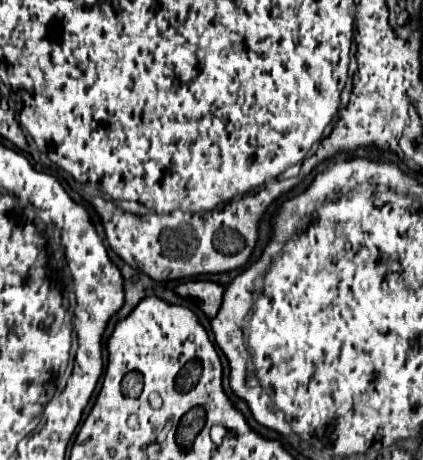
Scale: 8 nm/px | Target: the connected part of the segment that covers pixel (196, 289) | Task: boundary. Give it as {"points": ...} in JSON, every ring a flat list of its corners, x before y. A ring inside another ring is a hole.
{"points":[[189,280,181,282,175,292,181,298,195,298,201,304,201,310,205,312,207,318,215,318,219,308,221,308,221,298,223,298,223,286,215,282,205,282,205,280]]}

